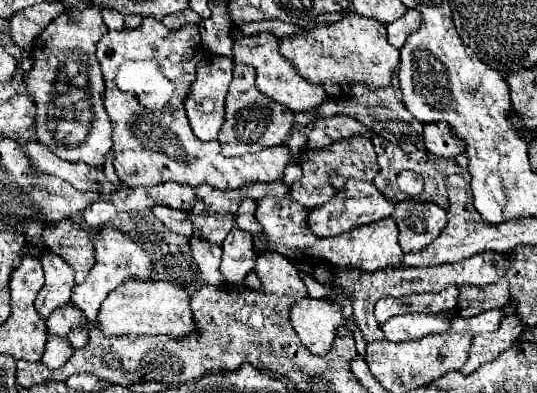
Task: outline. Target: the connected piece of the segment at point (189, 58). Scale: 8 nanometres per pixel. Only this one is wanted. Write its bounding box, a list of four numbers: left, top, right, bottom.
[98,18,302,188]

